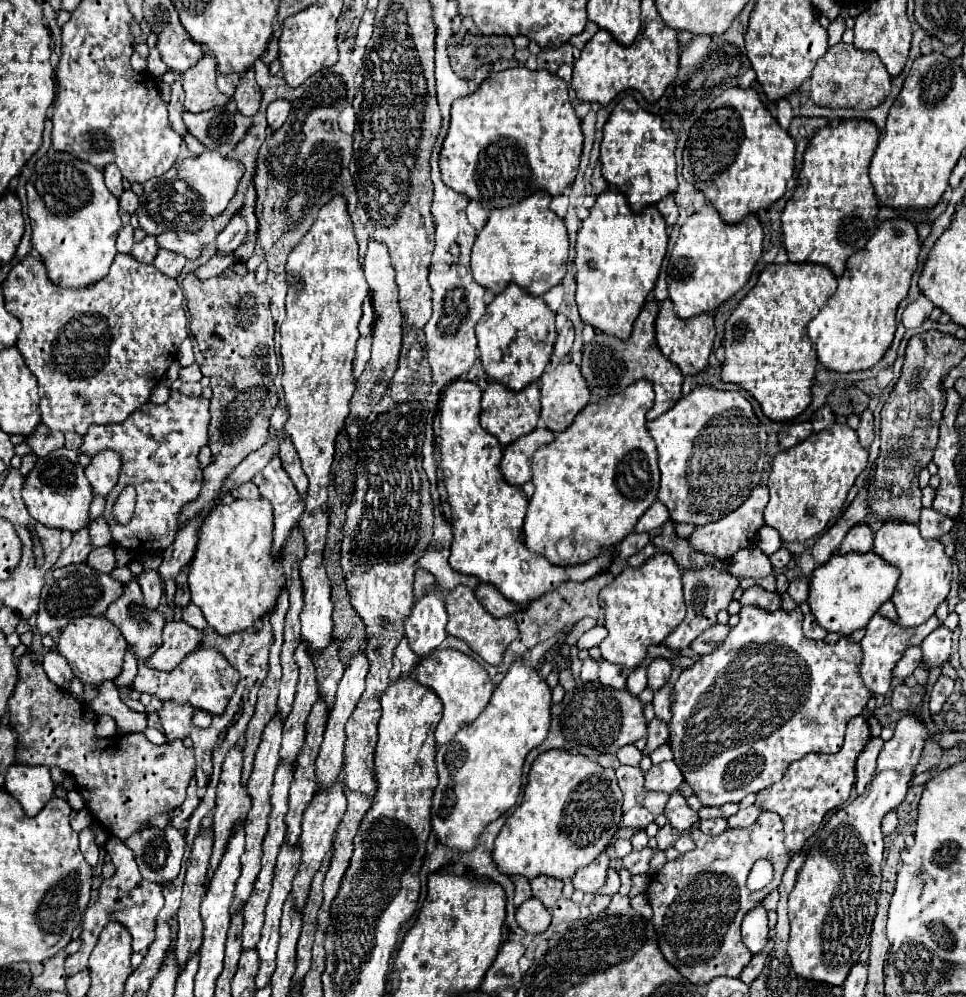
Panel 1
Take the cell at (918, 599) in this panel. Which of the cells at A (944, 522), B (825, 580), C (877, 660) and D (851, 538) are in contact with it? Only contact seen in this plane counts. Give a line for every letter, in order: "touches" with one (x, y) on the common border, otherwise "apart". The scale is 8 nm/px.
A: touches (923, 536)
B: touches (891, 565)
C: touches (913, 626)
D: touches (873, 541)

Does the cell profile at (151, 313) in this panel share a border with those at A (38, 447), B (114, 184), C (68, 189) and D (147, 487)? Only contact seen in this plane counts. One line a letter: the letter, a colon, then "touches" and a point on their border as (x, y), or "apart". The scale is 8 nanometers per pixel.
A: touches (50, 427)
B: apart
C: touches (70, 287)
D: touches (115, 422)

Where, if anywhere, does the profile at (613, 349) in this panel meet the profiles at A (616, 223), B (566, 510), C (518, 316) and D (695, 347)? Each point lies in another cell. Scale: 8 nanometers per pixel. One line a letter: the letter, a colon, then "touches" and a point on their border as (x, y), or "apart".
A: touches (631, 330)
B: touches (628, 386)
C: apart
D: touches (658, 346)

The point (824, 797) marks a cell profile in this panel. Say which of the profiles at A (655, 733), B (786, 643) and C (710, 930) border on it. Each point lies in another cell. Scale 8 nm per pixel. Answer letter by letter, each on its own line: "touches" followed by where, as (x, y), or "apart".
A: apart
B: touches (813, 752)
C: touches (783, 829)

